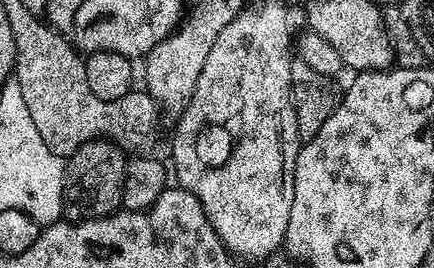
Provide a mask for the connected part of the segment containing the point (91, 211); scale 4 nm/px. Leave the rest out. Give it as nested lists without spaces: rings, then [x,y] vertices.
[[[110,139],[87,141],[77,151],[66,158],[63,177],[63,199],[70,216],[75,219],[84,217],[104,217],[119,212],[123,204],[123,180],[127,157],[124,150]]]

